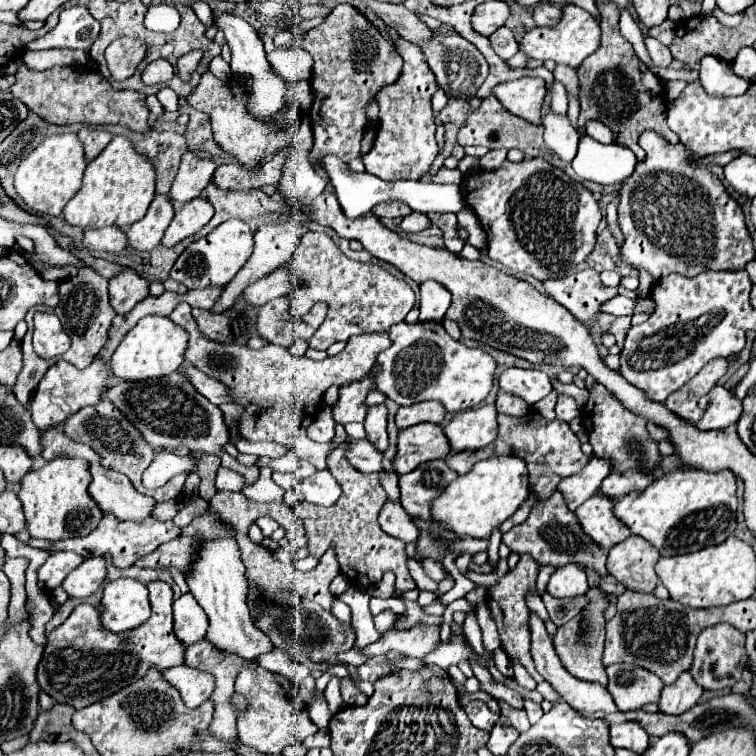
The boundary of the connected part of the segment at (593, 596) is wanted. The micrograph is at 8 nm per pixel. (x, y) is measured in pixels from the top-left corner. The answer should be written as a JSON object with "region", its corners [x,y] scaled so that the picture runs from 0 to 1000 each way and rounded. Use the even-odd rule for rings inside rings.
{"region":[[[780,776],[775,790],[778,790],[778,800],[757,821],[738,829],[733,840],[733,856],[746,885],[754,893],[770,901],[788,901],[802,909],[802,888],[796,880],[796,864],[799,864],[799,827],[802,827],[799,808],[807,800],[807,795],[804,795],[804,784],[796,782],[794,776]]]}

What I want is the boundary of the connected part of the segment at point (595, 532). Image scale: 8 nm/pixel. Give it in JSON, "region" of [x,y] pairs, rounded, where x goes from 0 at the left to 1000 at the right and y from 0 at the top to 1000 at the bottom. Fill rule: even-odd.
{"region":[[[788,652],[770,665],[762,679],[770,700],[799,726],[812,724],[833,708],[833,700],[828,700],[828,694],[812,684],[812,663],[796,657],[796,652]]]}

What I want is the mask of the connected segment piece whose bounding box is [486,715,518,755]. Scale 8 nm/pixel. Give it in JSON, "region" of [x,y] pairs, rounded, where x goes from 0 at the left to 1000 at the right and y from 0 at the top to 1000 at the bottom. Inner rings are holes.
{"region":[[[661,948],[648,970],[648,980],[646,980],[646,991],[651,993],[651,999],[669,999],[675,983],[685,975],[685,967],[675,959],[672,948]]]}

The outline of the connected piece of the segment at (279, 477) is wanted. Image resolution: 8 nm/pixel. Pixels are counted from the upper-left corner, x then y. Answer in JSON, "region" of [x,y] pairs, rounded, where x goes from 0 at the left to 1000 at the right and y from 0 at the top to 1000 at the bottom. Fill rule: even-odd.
{"region":[[[361,624],[360,634],[368,643],[376,644],[376,648],[386,647],[394,638],[388,626]]]}

